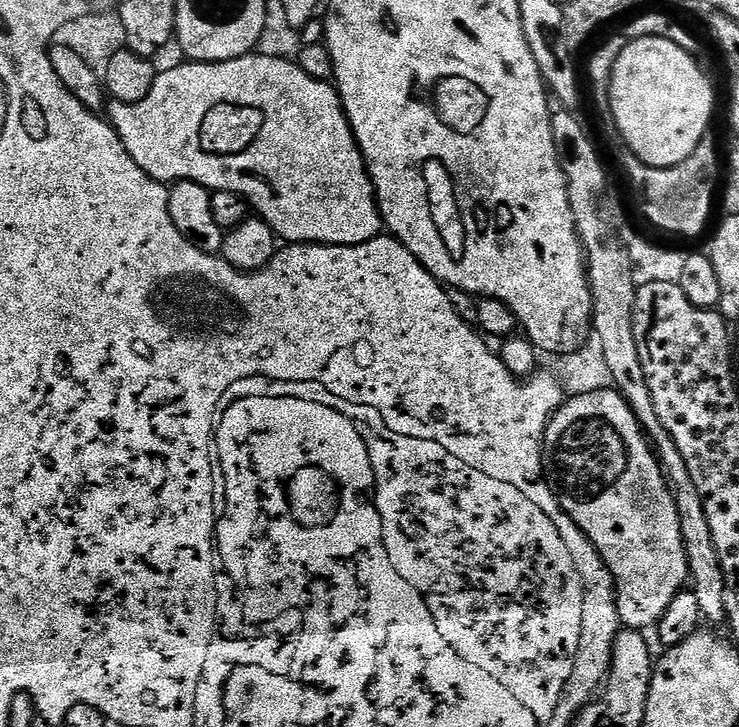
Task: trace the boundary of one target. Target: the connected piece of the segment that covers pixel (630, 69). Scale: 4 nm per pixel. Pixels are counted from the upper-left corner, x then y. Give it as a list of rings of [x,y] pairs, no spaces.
[[[647,36],[646,38],[629,40],[622,50],[622,54],[618,54],[618,62],[614,62],[612,81],[608,91],[608,101],[612,107],[610,120],[611,123],[616,123],[616,128],[620,131],[621,138],[624,139],[623,147],[634,153],[647,168],[669,168],[670,166],[678,166],[678,162],[686,162],[686,158],[690,158],[690,154],[694,154],[698,142],[702,142],[702,138],[709,135],[711,128],[708,127],[712,124],[712,111],[716,108],[716,92],[712,89],[707,74],[700,69],[700,63],[701,61],[697,57],[691,56],[686,50],[682,50],[682,46],[678,46],[661,36]]]

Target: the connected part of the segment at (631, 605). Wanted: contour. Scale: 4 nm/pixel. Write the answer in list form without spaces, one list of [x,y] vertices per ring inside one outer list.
[[[615,387],[602,390],[595,390],[594,393],[569,395],[564,403],[560,405],[552,421],[548,424],[548,429],[544,435],[544,459],[542,461],[543,475],[547,476],[552,491],[556,493],[556,499],[560,501],[562,510],[571,520],[576,523],[586,534],[586,538],[600,552],[600,557],[604,559],[604,565],[610,570],[612,580],[616,584],[616,609],[621,625],[628,630],[649,630],[655,629],[660,623],[662,614],[666,614],[670,602],[678,593],[685,591],[688,579],[688,559],[686,550],[682,542],[682,522],[678,522],[678,506],[672,497],[672,490],[664,479],[664,470],[660,466],[657,453],[650,443],[645,431],[636,420],[636,415],[632,413],[632,407],[624,401],[624,397],[616,391]]]

